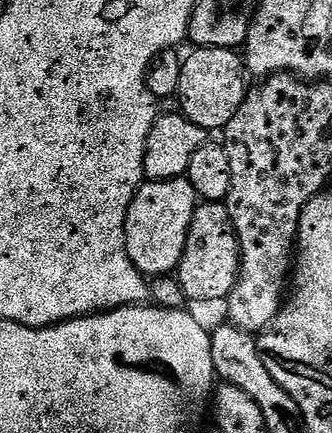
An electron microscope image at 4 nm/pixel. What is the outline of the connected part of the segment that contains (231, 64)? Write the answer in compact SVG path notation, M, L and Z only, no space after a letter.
M194 47L190 56L184 57L181 66L181 81L177 87L180 111L195 126L206 130L224 129L245 101L247 91L247 69L242 57L231 48Z

